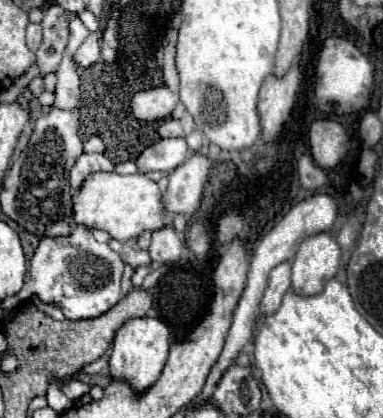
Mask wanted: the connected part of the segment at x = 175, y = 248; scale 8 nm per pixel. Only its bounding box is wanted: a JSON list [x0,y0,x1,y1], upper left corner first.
[149,225,181,263]

